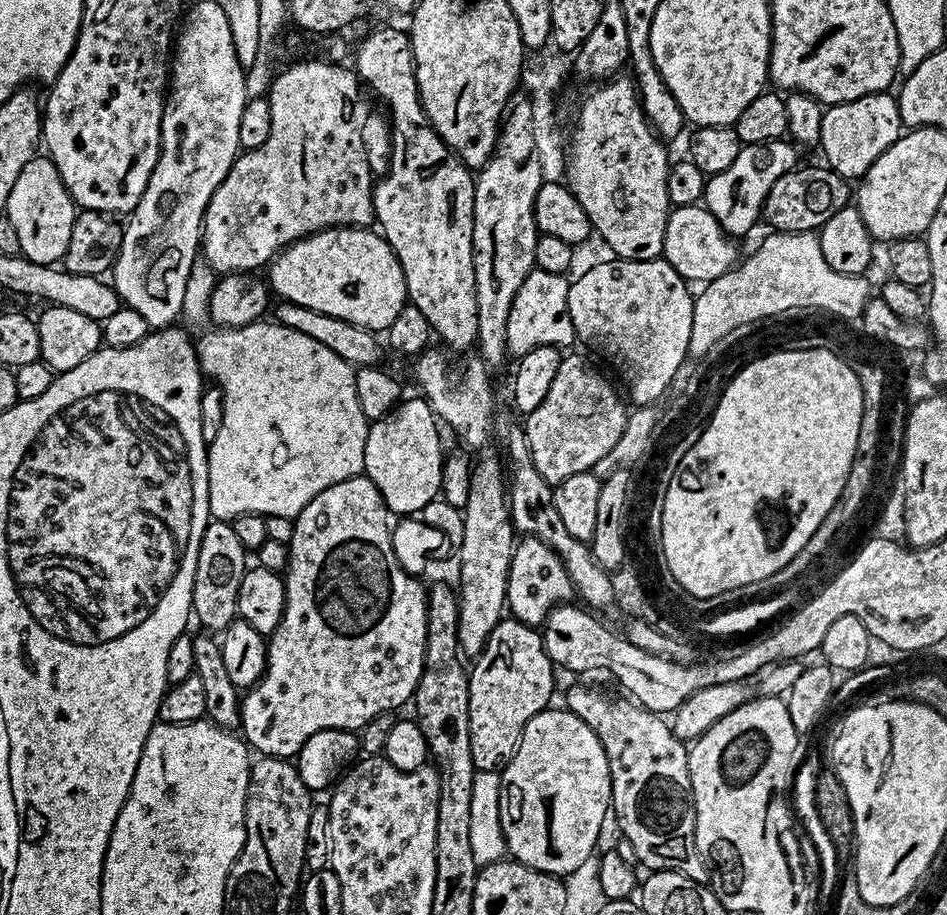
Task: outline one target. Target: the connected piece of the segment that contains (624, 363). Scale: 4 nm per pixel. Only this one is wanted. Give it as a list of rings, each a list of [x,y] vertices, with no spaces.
[[[607,258],[601,264],[588,268],[577,280],[568,286],[568,309],[570,322],[574,322],[576,339],[582,345],[593,348],[605,356],[614,367],[620,368],[628,379],[631,403],[636,406],[652,406],[656,399],[667,390],[676,376],[676,371],[689,359],[690,330],[694,318],[694,292],[689,281],[683,280],[663,258],[654,260],[622,260]]]

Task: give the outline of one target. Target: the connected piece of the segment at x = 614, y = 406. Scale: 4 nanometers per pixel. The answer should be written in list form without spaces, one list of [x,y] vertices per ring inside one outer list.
[[[565,355],[558,366],[558,374],[554,374],[554,383],[550,385],[546,398],[542,398],[538,410],[527,413],[525,420],[528,421],[522,425],[534,470],[538,470],[538,474],[542,474],[542,478],[553,486],[566,482],[570,474],[593,471],[598,461],[606,458],[606,454],[610,454],[610,450],[614,450],[622,438],[630,415],[629,405],[625,404],[616,397],[615,386],[594,365],[587,364],[580,356]]]

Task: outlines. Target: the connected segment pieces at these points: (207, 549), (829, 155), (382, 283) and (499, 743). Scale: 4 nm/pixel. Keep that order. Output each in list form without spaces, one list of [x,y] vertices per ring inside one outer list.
[[[209,519],[198,546],[198,562],[192,587],[192,611],[195,619],[200,619],[200,624],[204,627],[201,629],[220,634],[237,619],[238,586],[246,571],[244,556],[246,557],[246,550],[242,542],[238,542],[231,523],[227,520]]]
[[[875,92],[845,104],[825,107],[818,148],[824,152],[825,163],[833,172],[847,180],[858,180],[901,134],[897,97],[888,92]]]
[[[371,227],[366,228],[327,228],[321,232],[315,232],[313,236],[307,236],[304,240],[297,240],[284,249],[271,264],[267,265],[266,283],[273,293],[280,295],[281,301],[289,304],[297,304],[298,306],[306,306],[310,310],[318,310],[322,314],[330,314],[334,318],[342,318],[346,322],[350,322],[354,326],[362,326],[369,332],[377,334],[383,333],[389,326],[390,322],[394,322],[394,318],[398,318],[398,310],[402,310],[408,300],[408,287],[404,281],[404,271],[398,262],[398,258],[394,254],[394,250],[388,245],[387,240],[379,231],[373,230]]]
[[[502,618],[494,626],[490,638],[480,655],[475,657],[468,672],[468,721],[470,722],[470,754],[474,758],[477,772],[500,772],[514,758],[518,742],[524,733],[526,722],[549,707],[552,687],[556,680],[552,677],[554,665],[544,649],[543,635],[533,625],[524,624],[515,618]]]

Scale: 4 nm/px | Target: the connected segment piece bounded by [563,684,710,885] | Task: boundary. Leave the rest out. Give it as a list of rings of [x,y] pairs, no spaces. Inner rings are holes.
[[[576,684],[563,703],[602,742],[612,783],[611,815],[616,816],[619,835],[634,846],[637,861],[648,870],[681,872],[686,878],[707,885],[708,866],[696,845],[696,803],[688,769],[688,748],[672,732],[663,715],[631,699],[611,700],[600,688]]]

